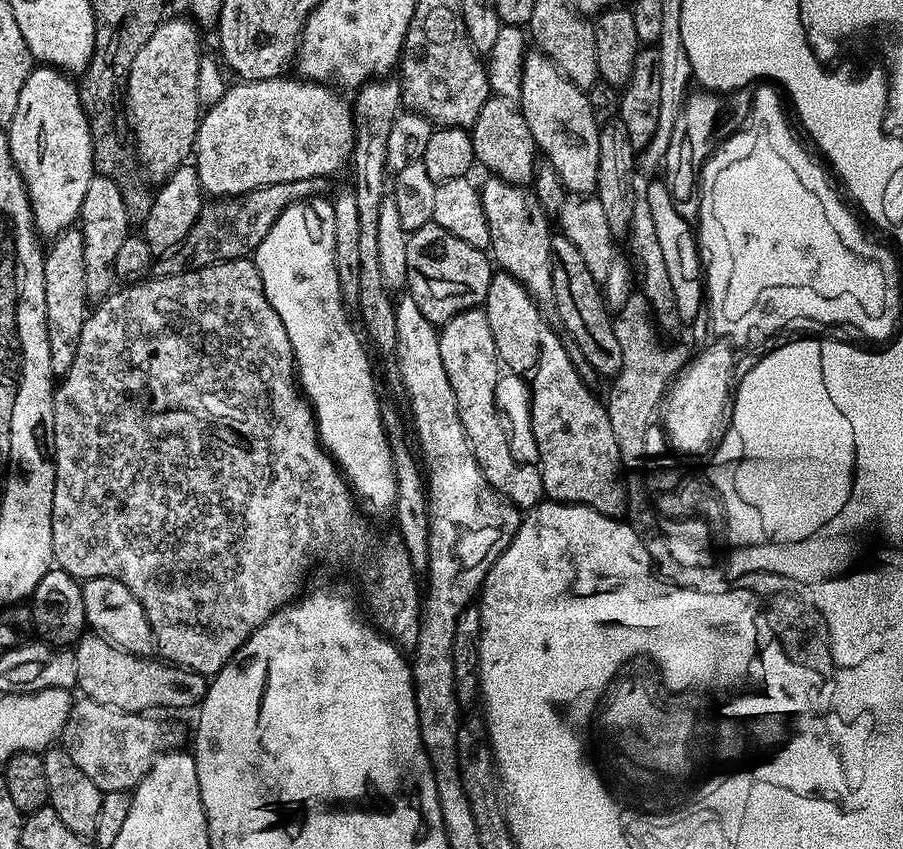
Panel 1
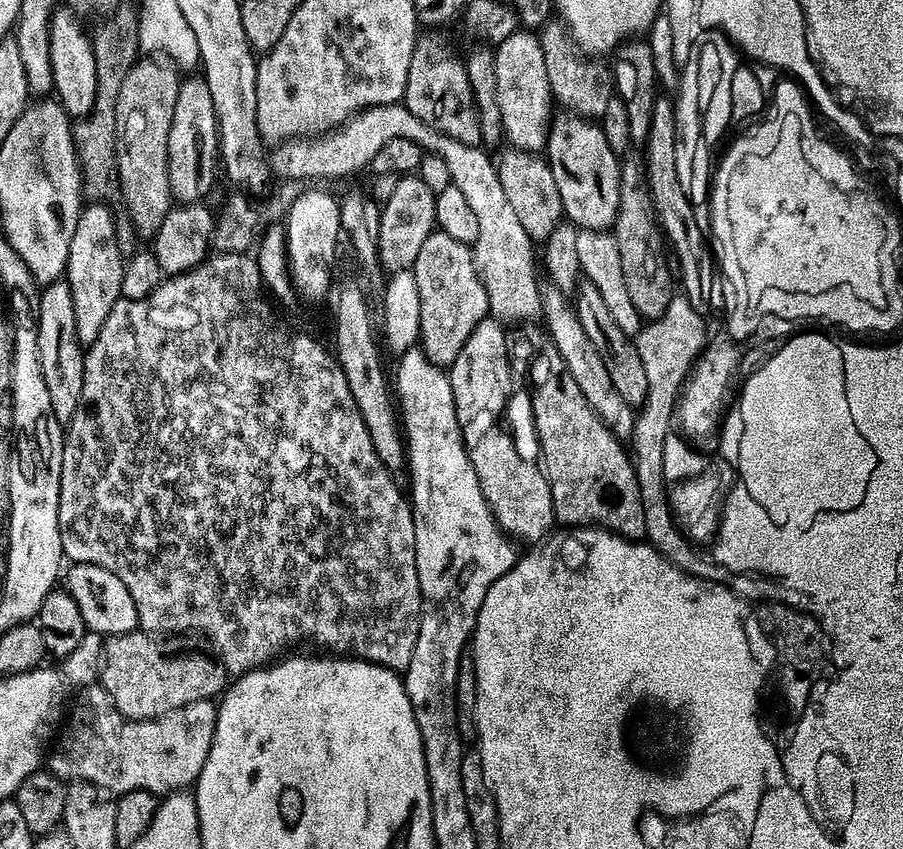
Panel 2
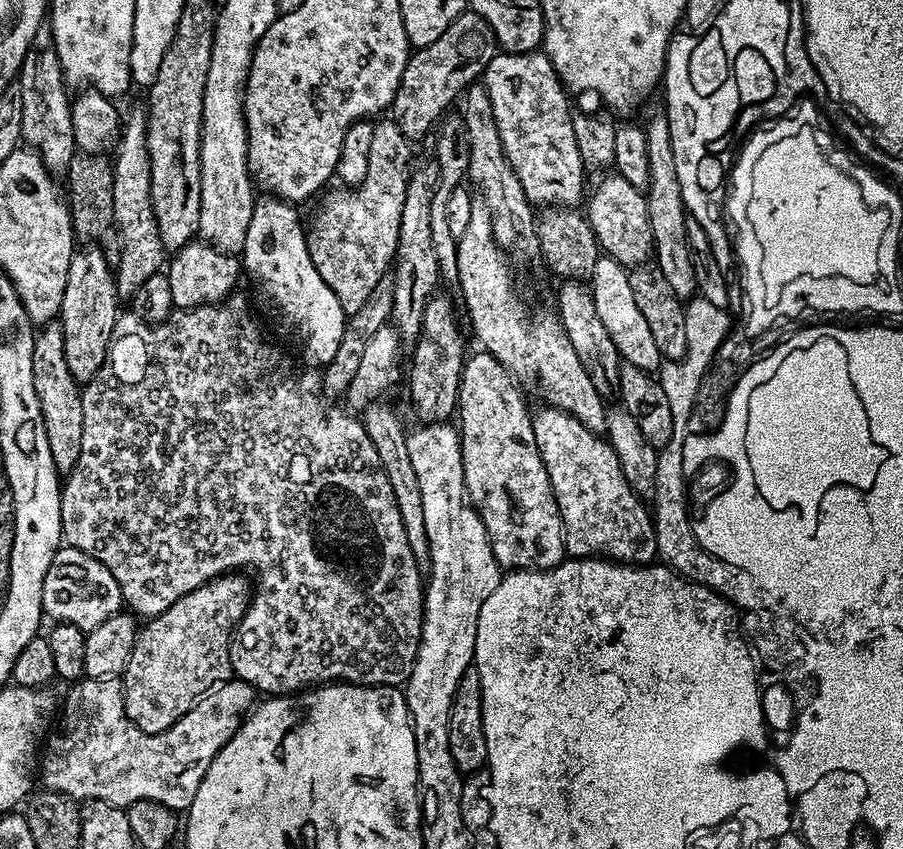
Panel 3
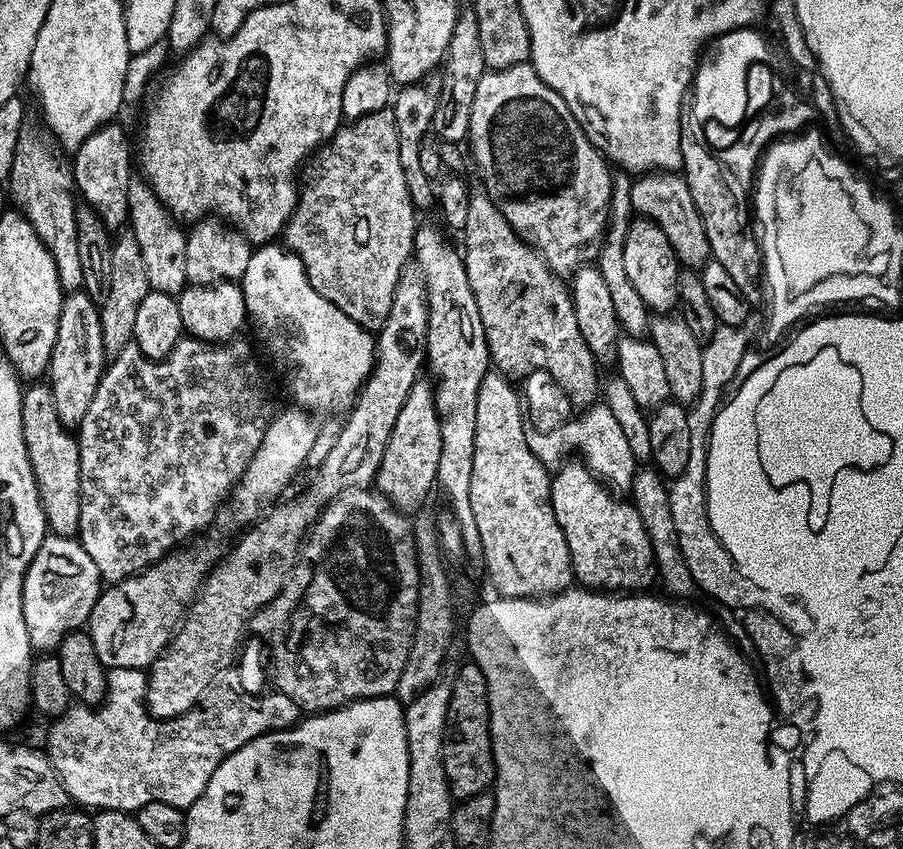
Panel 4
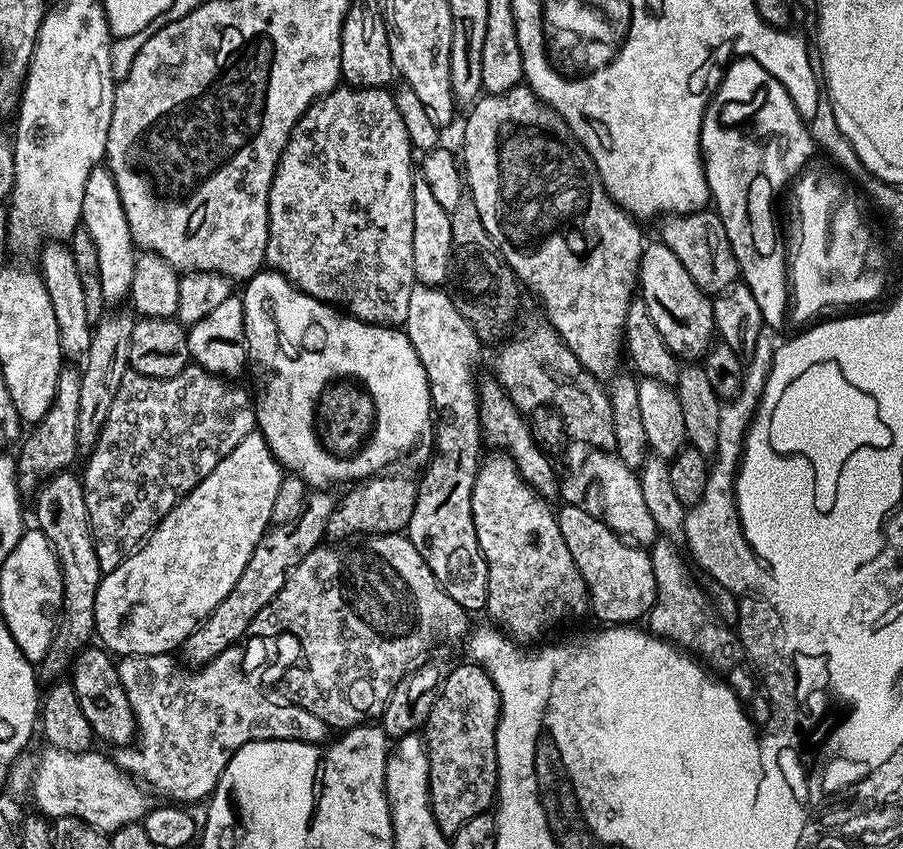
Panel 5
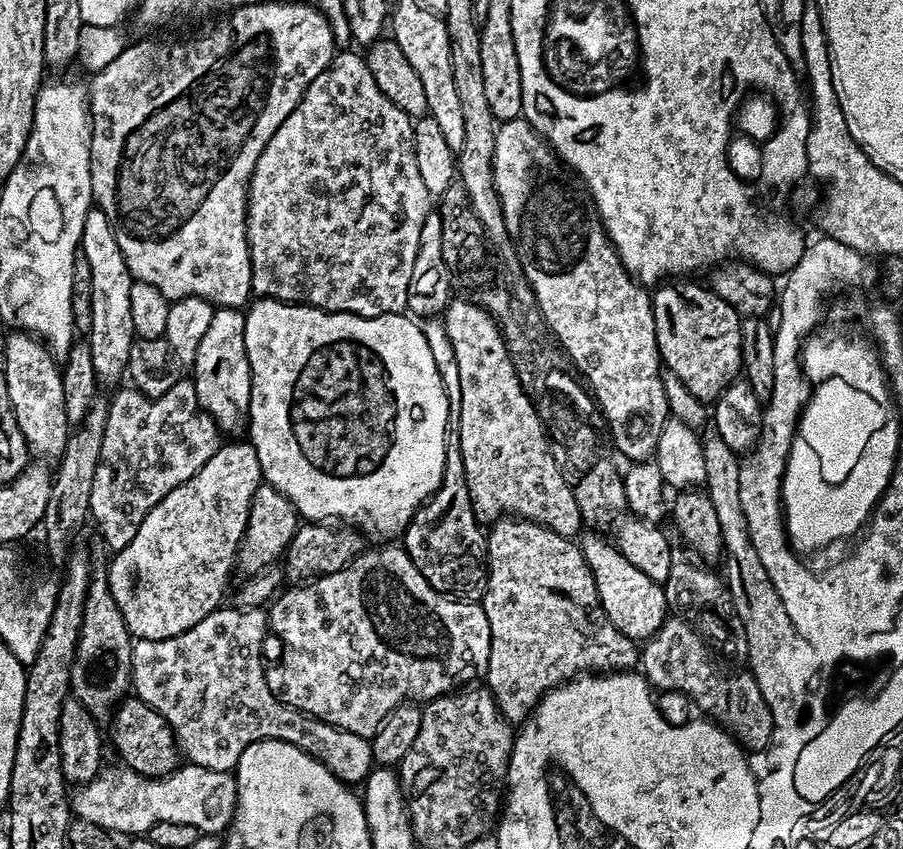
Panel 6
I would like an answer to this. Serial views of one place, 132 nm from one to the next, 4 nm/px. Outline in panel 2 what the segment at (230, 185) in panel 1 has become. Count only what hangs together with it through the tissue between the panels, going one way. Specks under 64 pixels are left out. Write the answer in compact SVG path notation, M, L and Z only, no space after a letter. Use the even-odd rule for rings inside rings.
M402 102L379 104L356 113L352 119L330 132L311 138L283 141L273 156L271 153L270 167L277 177L285 181L336 180L339 176L352 176L363 168L367 169L378 150L382 150L382 146L386 146L386 142L394 138L413 140L425 153L433 152L448 167L447 179L458 186L458 190L462 190L462 195L474 209L478 218L478 238L471 245L472 257L486 290L489 313L501 322L516 320L519 316L524 322L531 321L531 316L539 317L542 312L542 288L541 285L536 285L536 280L532 277L534 241L521 223L515 220L513 207L499 182L497 165L493 157L490 158L483 152L483 147L458 142L426 126L426 122L410 114L410 110ZM488 220L492 221L488 224ZM488 228L492 232L488 232Z

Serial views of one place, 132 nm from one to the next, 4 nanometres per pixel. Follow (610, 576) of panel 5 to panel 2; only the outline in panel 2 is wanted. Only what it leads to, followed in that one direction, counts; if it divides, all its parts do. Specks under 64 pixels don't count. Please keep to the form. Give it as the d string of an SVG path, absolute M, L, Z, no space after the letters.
M532 324L523 325L522 330L511 333L508 336L508 352L509 361L513 368L513 371L517 374L524 374L530 372L531 378L536 382L541 382L537 386L534 398L532 400L532 416L534 418L534 428L538 436L538 444L540 446L540 456L544 459L544 464L542 463L542 471L548 478L548 485L550 486L550 494L552 495L552 511L554 513L555 519L560 520L561 525L564 526L591 526L593 528L606 528L609 532L616 533L617 536L624 536L627 540L639 541L641 537L644 536L644 527L646 526L646 518L642 514L642 494L638 490L638 478L636 477L636 466L633 457L629 455L626 451L625 445L613 435L612 431L605 426L603 422L594 414L594 410L586 402L586 398L582 395L582 390L575 385L574 378L570 377L569 372L564 368L564 360L557 352L557 348L554 347L551 341L544 341L541 331L539 332L532 327Z

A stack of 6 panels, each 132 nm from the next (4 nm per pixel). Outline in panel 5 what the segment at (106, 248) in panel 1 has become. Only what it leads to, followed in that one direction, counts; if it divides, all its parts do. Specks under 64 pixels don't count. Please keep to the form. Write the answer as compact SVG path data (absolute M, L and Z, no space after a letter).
M61 367L58 374L58 386L54 400L50 402L50 410L46 410L44 417L29 431L32 433L29 436L27 433L19 445L21 448L20 456L18 455L16 460L16 475L21 493L28 494L28 491L31 493L39 489L45 478L72 466L76 456L78 457L78 401L82 390L81 369L68 367Z

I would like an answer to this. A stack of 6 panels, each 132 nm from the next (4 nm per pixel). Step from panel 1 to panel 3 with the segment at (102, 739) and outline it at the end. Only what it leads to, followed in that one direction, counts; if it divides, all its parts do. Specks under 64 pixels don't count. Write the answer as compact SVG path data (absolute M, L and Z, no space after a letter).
M84 678L69 688L72 689L69 690L68 697L65 700L63 697L62 700L64 733L53 731L47 737L48 745L45 748L43 745L42 755L38 760L39 779L44 779L43 787L47 791L61 792L77 802L101 800L122 809L127 809L129 804L139 800L162 802L162 806L177 810L188 809L194 802L194 794L198 794L198 786L202 786L206 770L210 770L210 762L214 762L218 750L222 750L222 746L226 746L226 742L234 738L258 700L256 689L246 681L235 678L225 680L207 696L200 697L181 720L174 722L174 726L151 736L149 732L138 730L138 726L128 720L124 709L124 689L119 679Z

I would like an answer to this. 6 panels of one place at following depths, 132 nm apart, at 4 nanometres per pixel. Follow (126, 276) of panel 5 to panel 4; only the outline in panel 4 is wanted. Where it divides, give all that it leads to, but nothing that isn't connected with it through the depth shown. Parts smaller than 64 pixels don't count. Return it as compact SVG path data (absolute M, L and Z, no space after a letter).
M109 122L94 130L94 134L76 149L71 161L72 178L82 200L84 195L83 203L102 218L109 230L123 229L129 223L128 187L134 179L134 148L128 145L128 136L118 125Z

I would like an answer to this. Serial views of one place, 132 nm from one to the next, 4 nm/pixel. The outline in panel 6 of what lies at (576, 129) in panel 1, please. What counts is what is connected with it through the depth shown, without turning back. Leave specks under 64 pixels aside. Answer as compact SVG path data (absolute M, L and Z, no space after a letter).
M664 282L659 285L651 293L652 297L652 313L654 314L654 330L656 331L656 341L658 342L658 350L660 351L660 358L665 369L673 371L674 374L681 379L682 385L686 386L686 390L690 390L690 394L694 394L694 398L705 402L715 402L717 398L726 390L729 383L737 379L741 375L743 362L743 344L742 344L742 330L740 329L741 315L736 312L726 302L722 302L722 298L718 298L718 294L712 292L711 287L700 284L684 284L688 282Z

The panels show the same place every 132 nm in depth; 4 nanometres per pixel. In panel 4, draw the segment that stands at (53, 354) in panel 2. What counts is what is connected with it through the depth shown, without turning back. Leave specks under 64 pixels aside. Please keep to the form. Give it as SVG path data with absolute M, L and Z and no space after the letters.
M32 382L23 389L22 438L34 470L46 528L53 536L75 537L80 531L80 442L58 418L54 394L44 382Z

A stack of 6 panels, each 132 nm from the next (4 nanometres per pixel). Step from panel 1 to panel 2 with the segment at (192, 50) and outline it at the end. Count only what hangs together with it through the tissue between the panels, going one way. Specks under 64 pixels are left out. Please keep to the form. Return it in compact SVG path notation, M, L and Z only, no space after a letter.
M144 58L122 78L122 91L118 93L116 157L120 195L122 206L130 214L140 238L155 237L158 226L162 226L166 214L174 206L168 173L168 143L181 79L181 73L171 63Z

